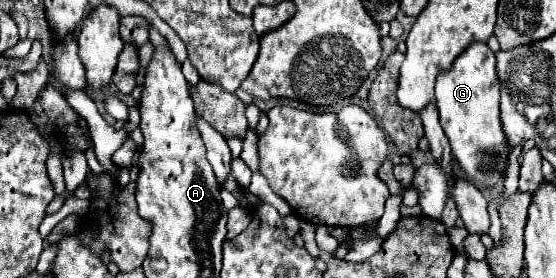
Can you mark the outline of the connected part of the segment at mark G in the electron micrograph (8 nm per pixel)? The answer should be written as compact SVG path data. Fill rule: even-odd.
M472 43L454 61L450 71L442 73L436 81L436 109L440 125L450 141L452 155L460 163L468 181L486 189L502 183L510 155L500 123L500 85L496 57L486 43Z

